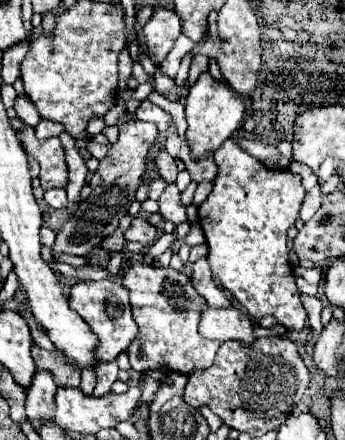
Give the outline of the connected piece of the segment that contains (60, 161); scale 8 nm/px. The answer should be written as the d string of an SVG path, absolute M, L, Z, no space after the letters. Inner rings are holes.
M25 127L19 133L19 139L29 155L41 163L41 187L43 189L65 189L67 185L67 163L65 149L57 137L39 141L33 133L33 127Z

